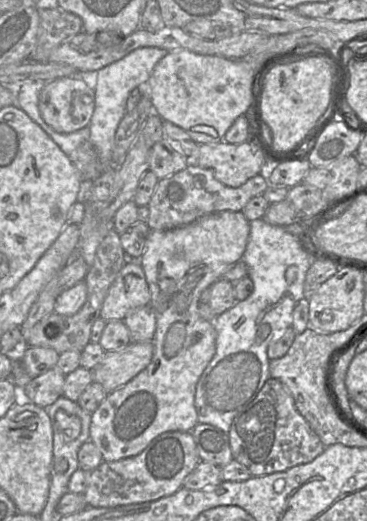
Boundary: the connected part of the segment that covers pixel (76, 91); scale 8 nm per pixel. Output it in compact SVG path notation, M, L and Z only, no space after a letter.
M88 76L62 77L45 83L39 94L38 107L42 119L54 131L62 134L73 133L90 123L95 107L95 94Z

